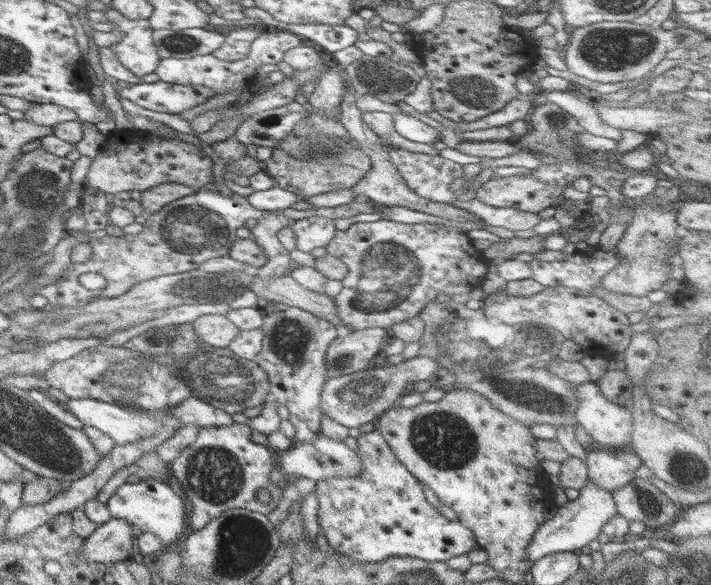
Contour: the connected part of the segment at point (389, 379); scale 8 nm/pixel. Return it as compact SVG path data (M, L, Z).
M417 356L395 366L368 367L359 372L328 378L321 386L317 407L321 414L347 428L374 422L391 404L395 404L403 396L405 386L425 379L430 380L439 369L436 361L425 356Z

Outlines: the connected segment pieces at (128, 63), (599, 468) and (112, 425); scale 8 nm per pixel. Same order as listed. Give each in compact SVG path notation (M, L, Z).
M112 6L101 11L105 22L92 23L96 31L121 32L121 39L111 45L112 54L123 68L135 77L141 78L155 71L160 59L151 41L153 29L147 19L128 19Z
M609 448L605 452L587 450L584 463L588 480L611 492L625 486L634 477L633 472L642 462L635 453Z
M69 398L64 402L64 408L81 422L81 426L92 426L117 445L151 438L155 432L159 432L163 422L157 417L129 413L129 410L116 403L85 398Z

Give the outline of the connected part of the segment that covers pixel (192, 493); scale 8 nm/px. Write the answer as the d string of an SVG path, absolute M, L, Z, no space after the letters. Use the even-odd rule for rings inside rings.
M243 423L227 426L201 427L197 437L168 463L172 484L179 482L187 502L191 504L188 528L199 530L227 509L245 509L267 516L277 508L281 490L269 481L273 458L269 447L251 441L251 429ZM257 488L265 488L269 502L259 506L253 495Z

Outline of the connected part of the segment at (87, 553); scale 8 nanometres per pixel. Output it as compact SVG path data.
M110 519L97 525L91 535L84 540L78 553L80 558L109 566L131 557L131 548L136 532L123 519Z

